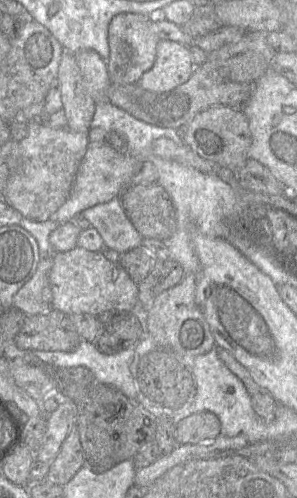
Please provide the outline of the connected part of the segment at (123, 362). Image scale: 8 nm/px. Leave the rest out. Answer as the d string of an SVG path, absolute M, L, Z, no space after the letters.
M82 340L79 346L71 352L60 352L60 351L33 351L36 357L47 365L58 368L72 368L72 367L86 367L89 369L97 383L102 383L105 385L112 386L120 390L127 397L137 400L141 403L149 412L151 412L156 417L167 416L169 417L175 425L182 420L183 418L190 415L188 408L180 408L173 410L167 407L160 405L159 403L151 400L145 396L136 381L136 378L130 372L130 364L133 361L135 355L135 346L131 346L125 350L121 350L113 355L106 355L100 353L94 343L90 343L86 340Z

